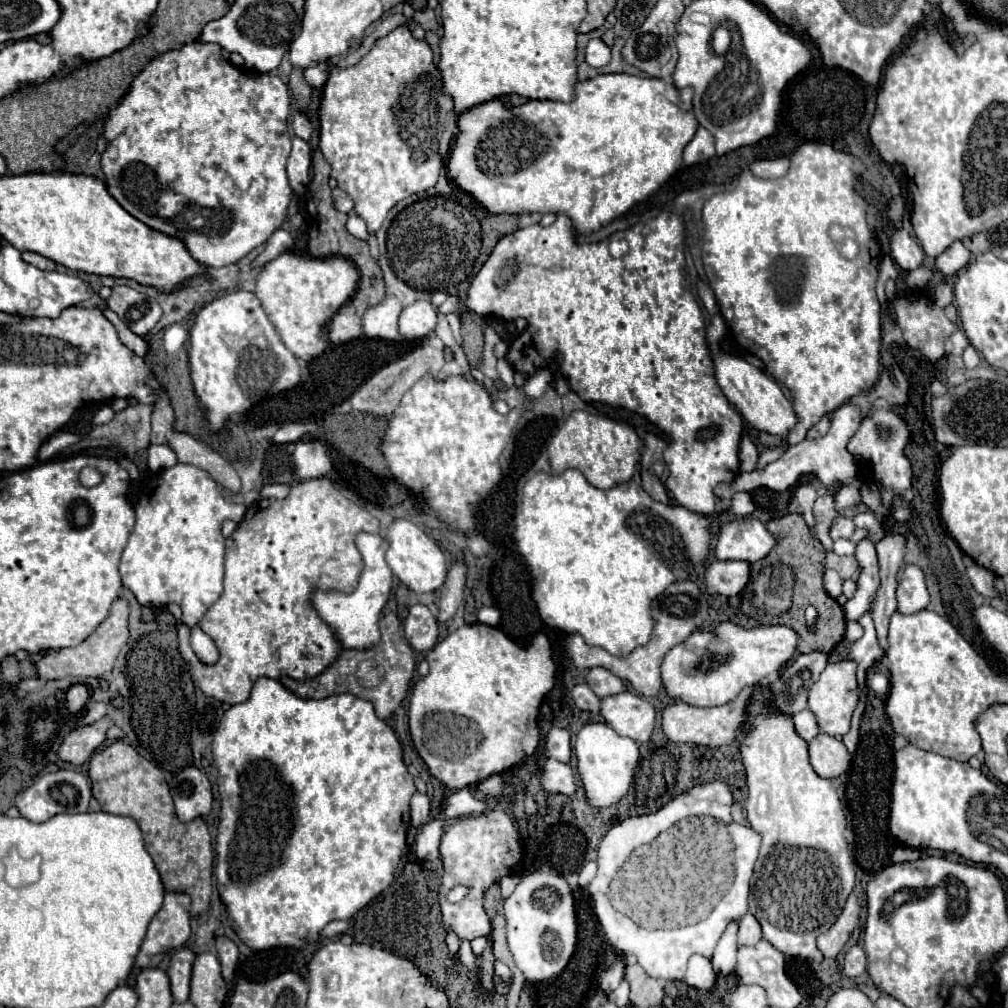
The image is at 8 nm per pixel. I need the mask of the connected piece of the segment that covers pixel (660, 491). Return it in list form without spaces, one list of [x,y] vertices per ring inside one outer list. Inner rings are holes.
[[[643,471],[641,473],[641,479],[643,479],[643,489],[645,489],[645,493],[651,497],[651,499],[655,499],[655,501],[659,501],[659,503],[663,503],[663,505],[669,505],[669,495],[667,495],[667,489],[663,487],[663,483],[655,477],[655,475],[651,475],[651,473],[647,473],[647,471]]]

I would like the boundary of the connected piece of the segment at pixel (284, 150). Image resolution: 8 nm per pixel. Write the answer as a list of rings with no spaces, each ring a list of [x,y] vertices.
[[[187,43],[181,49],[167,51],[145,65],[145,69],[131,81],[129,91],[119,99],[117,107],[111,109],[105,119],[103,135],[107,139],[107,149],[101,155],[101,169],[105,173],[107,189],[125,211],[129,211],[133,217],[137,217],[151,229],[183,239],[189,253],[199,263],[207,267],[225,267],[237,263],[249,251],[263,245],[283,225],[287,217],[287,207],[293,193],[285,171],[285,163],[291,153],[291,139],[287,131],[289,107],[289,89],[279,77],[259,71],[247,71],[247,67],[235,67],[231,61],[221,57],[221,47],[217,43]]]

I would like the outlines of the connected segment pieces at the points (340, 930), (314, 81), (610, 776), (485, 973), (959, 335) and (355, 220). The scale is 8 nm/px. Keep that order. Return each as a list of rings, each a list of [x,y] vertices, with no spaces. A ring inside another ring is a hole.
[[[331,921],[325,929],[323,929],[323,937],[339,937],[339,935],[343,935],[345,931],[347,931],[347,921]]]
[[[319,63],[315,67],[309,67],[305,71],[305,81],[311,85],[311,87],[323,87],[325,81],[329,77],[329,65],[327,63]]]
[[[587,723],[575,737],[575,757],[587,803],[595,809],[607,809],[627,795],[641,755],[633,739],[617,735],[607,723]]]
[[[487,947],[483,951],[483,957],[481,957],[481,983],[485,989],[493,989],[493,951],[491,947]]]
[[[957,327],[957,329],[947,337],[947,341],[945,341],[945,351],[947,351],[949,355],[963,355],[963,351],[965,351],[967,345],[969,345],[969,341],[967,341],[963,329]]]
[[[351,213],[349,215],[349,219],[347,219],[347,231],[353,235],[353,237],[357,237],[357,239],[361,239],[361,241],[367,241],[367,225],[363,223],[363,219],[359,219],[359,215],[355,215],[355,213]]]

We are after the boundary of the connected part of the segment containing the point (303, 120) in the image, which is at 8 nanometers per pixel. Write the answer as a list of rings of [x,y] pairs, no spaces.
[[[295,113],[293,115],[293,131],[295,131],[295,135],[299,137],[299,139],[303,139],[303,141],[309,141],[311,139],[311,123],[309,123],[309,119],[307,119],[307,115],[305,113]]]

